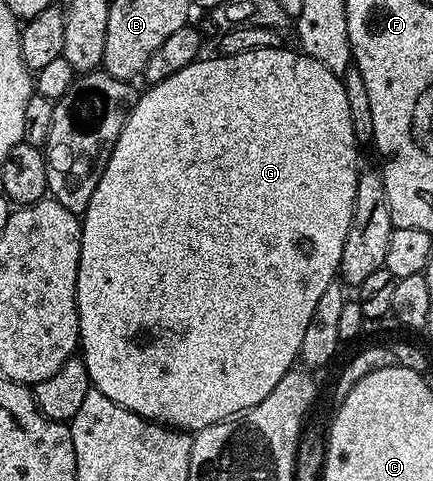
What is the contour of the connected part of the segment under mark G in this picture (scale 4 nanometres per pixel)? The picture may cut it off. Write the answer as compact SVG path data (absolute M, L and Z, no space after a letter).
M279 46L279 47L275 47L275 48L264 48L264 49L255 49L255 50L253 50L253 51L252 51L252 52L248 52L248 53L242 53L242 54L234 54L234 55L233 55L233 56L223 56L223 55L221 55L221 54L213 54L213 55L214 55L214 56L212 56L212 57L210 57L210 58L209 58L209 60L204 60L204 59L205 59L205 58L197 58L197 60L196 60L196 61L194 61L194 63L193 63L193 64L191 64L191 65L190 65L190 66L182 66L182 70L178 70L178 74L170 74L170 78L166 78L166 79L165 79L165 80L163 80L163 81L162 81L162 82L158 82L158 83L157 83L157 84L153 84L153 85L151 85L151 86L148 86L148 87L145 87L145 89L146 89L146 90L145 90L145 92L143 92L143 91L141 91L141 92L140 92L140 93L139 93L139 95L137 95L137 97L136 97L136 105L134 105L134 107L133 107L133 108L131 108L131 110L130 110L130 111L129 111L129 114L128 114L128 117L127 117L127 118L126 118L126 126L122 126L122 134L118 134L118 142L117 142L117 143L116 143L116 145L115 145L115 146L114 146L114 150L113 150L113 151L112 151L112 153L111 153L111 154L110 154L110 158L109 158L109 159L108 159L108 161L107 161L107 162L106 162L106 166L105 166L105 167L104 167L104 173L103 173L103 174L102 174L102 178L98 178L98 186L94 186L94 198L90 198L90 206L89 206L89 207L88 207L88 208L87 208L87 210L85 210L85 211L84 211L84 213L83 213L83 214L82 214L82 223L81 223L81 225L80 225L80 261L79 261L79 262L78 262L78 282L77 282L77 283L76 283L76 305L77 305L77 306L78 306L78 318L79 318L79 319L80 319L80 342L79 342L79 345L78 345L78 348L79 348L79 351L80 351L80 352L81 352L81 353L82 353L82 352L83 352L83 351L84 351L84 353L82 353L82 359L83 359L83 361L84 361L84 365L85 365L85 366L86 366L86 370L87 370L87 371L88 371L88 378L89 378L89 381L90 381L90 384L91 384L91 387L93 387L93 388L97 388L97 390L99 390L99 392L101 392L101 393L102 393L102 394L106 394L106 398L110 398L110 402L118 402L118 406L122 406L122 407L123 407L123 408L125 408L125 409L126 409L126 410L130 410L130 411L131 411L131 412L133 412L133 413L134 413L134 414L138 414L138 415L139 415L139 416L141 416L141 418L143 418L143 419L144 419L144 420L150 420L150 421L153 421L153 422L155 422L155 423L157 423L157 424L162 424L162 425L165 425L165 426L167 426L167 427L169 427L169 428L171 428L171 429L173 429L173 430L183 430L183 431L185 431L185 432L187 432L187 433L189 433L189 434L195 434L195 433L198 433L198 432L200 432L200 431L201 431L201 430L203 430L203 429L204 429L204 428L205 428L205 427L206 427L206 426L214 426L214 422L222 422L222 421L223 421L223 420L228 420L228 419L229 419L229 418L230 418L230 417L232 417L232 416L238 416L238 415L240 415L240 413L241 413L241 412L243 412L243 411L244 411L244 409L245 409L245 408L249 408L249 407L250 407L250 406L258 406L258 402L262 402L262 398L266 398L266 394L270 394L270 390L274 390L274 386L278 386L278 382L282 382L282 378L283 378L283 377L284 377L284 376L285 376L285 374L287 374L287 373L288 373L288 372L291 372L291 371L293 371L293 368L294 368L294 365L295 365L295 364L296 364L296 363L297 363L297 360L298 360L298 357L299 357L299 355L300 355L300 347L301 347L301 346L302 346L302 334L306 334L306 325L307 325L307 324L308 324L308 323L309 323L309 322L310 322L310 318L311 318L311 317L312 317L312 316L313 316L313 315L314 315L314 306L318 306L318 298L322 298L322 293L323 293L323 292L325 292L325 290L326 290L326 286L330 286L330 285L331 285L331 284L332 284L332 283L333 283L333 282L334 282L334 281L335 281L335 280L336 280L336 279L337 279L337 276L338 276L338 273L339 273L339 270L340 270L340 259L341 259L341 258L342 258L342 246L346 246L346 230L350 230L350 218L351 218L351 217L352 217L352 215L353 215L353 214L354 214L354 194L355 194L355 193L356 193L356 178L357 178L357 175L358 175L358 167L357 167L357 168L356 168L356 152L358 152L358 145L357 145L357 143L356 143L356 139L355 139L355 138L354 138L354 126L353 126L353 125L352 125L352 123L351 123L351 122L350 122L350 102L349 102L349 101L348 101L348 99L347 99L347 98L346 98L346 90L345 90L345 89L344 89L344 81L343 81L343 79L341 79L341 77L339 77L339 76L336 76L336 75L335 75L335 74L334 74L334 73L332 73L332 72L331 72L331 70L330 70L330 69L327 69L327 68L326 68L326 66L324 66L324 65L323 65L323 64L322 64L322 62L318 62L318 61L315 61L315 60L314 60L314 58L312 58L312 57L308 57L308 56L307 56L307 55L306 55L306 54L305 54L305 53L304 53L304 51L301 51L301 50L294 50L294 52L291 52L291 50L290 50L290 49L288 49L288 48L286 48L286 46Z

